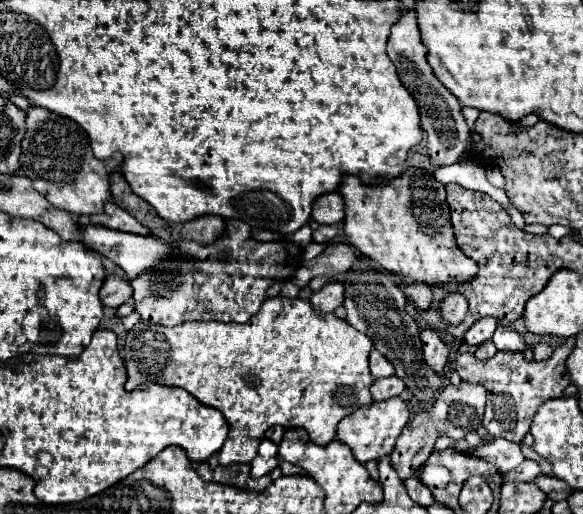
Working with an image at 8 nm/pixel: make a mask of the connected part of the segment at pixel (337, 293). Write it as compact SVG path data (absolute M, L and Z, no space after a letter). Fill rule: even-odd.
M333 282L333 284L317 290L309 300L311 300L311 306L319 312L335 312L339 306L343 306L345 284Z

